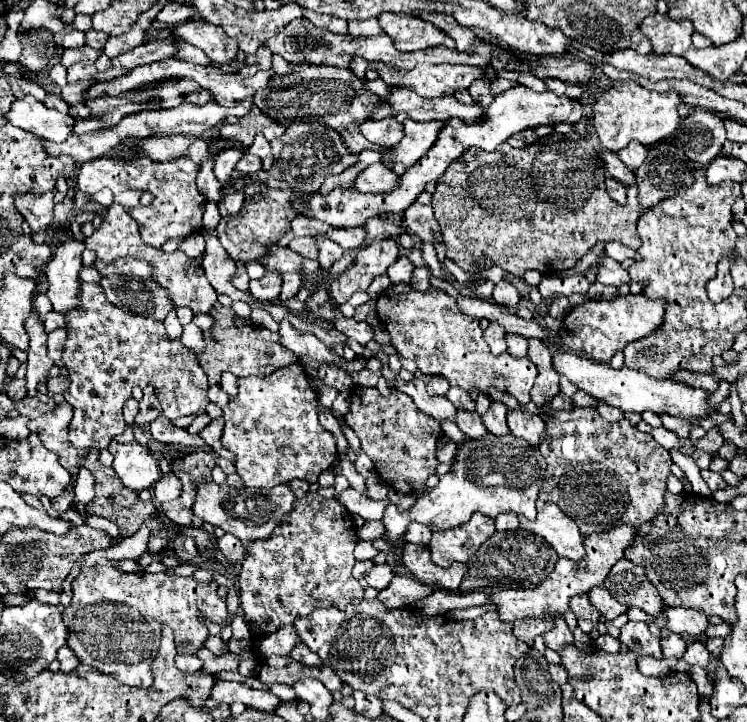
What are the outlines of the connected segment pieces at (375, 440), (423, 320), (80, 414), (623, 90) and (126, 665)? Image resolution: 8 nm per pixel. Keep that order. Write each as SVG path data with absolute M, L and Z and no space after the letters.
M374 387L362 389L352 397L352 407L350 413L344 415L344 421L360 437L362 451L372 459L380 479L396 491L420 491L438 467L434 449L442 435L440 423L434 417L420 413L414 401L404 393L392 391L390 397L382 397Z
M406 283L390 285L382 291L376 303L378 317L390 333L390 343L400 357L418 363L418 369L426 375L442 375L450 385L458 385L470 391L474 385L484 393L488 387L496 387L518 399L520 405L530 401L530 389L536 379L536 365L524 357L514 359L508 353L492 355L488 343L484 341L484 331L476 317L464 315L456 299L440 289L428 289L420 293Z
M98 283L80 285L80 309L66 313L66 327L68 339L62 363L70 373L70 387L64 399L74 407L74 417L68 425L74 447L106 449L112 437L126 429L122 405L130 399L134 385L152 385L162 403L162 413L170 421L182 415L198 415L210 403L206 397L206 373L192 349L184 347L180 339L168 339L162 321L132 315L112 305Z
M618 81L612 87L604 89L594 105L594 127L600 137L600 143L610 151L620 151L628 147L630 141L640 143L658 143L674 133L680 125L676 107L680 103L678 93L656 93L640 87L634 81Z
M100 559L92 569L84 571L74 583L72 603L62 611L68 629L68 647L80 663L118 679L130 687L150 687L152 661L160 649L162 625L168 625L176 637L178 653L196 653L204 647L208 633L189 628L202 613L208 621L224 625L228 621L226 603L218 597L216 581L196 581L182 577L166 577L164 573L118 573L108 559Z

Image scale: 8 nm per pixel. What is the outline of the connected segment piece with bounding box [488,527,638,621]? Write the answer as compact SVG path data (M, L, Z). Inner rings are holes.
M616 527L608 529L604 533L592 533L586 537L586 559L574 561L572 559L558 559L554 571L536 587L530 589L500 589L498 591L488 591L488 603L498 607L498 617L500 621L516 621L516 619L526 619L526 617L554 617L554 615L564 615L568 611L570 597L588 593L592 587L598 587L604 583L606 575L610 573L612 565L624 557L624 551L632 545L636 537L636 527Z

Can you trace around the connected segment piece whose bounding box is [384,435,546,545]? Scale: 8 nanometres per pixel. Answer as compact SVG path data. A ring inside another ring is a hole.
M484 435L480 439L464 441L456 455L458 457L454 457L450 473L442 475L436 489L418 497L410 509L400 513L396 505L388 505L384 513L384 527L390 543L398 545L412 521L424 523L428 527L438 525L440 529L448 529L466 523L476 511L488 517L496 517L506 511L514 511L518 515L524 513L528 519L536 517L534 503L542 489L542 477L546 471L546 461L538 447L528 445L528 441L514 435Z

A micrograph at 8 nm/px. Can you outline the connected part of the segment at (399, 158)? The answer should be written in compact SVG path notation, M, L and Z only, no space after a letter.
M404 121L404 139L396 145L396 149L386 151L384 155L384 165L394 165L394 163L404 163L406 167L414 165L436 141L440 129L444 127L444 121Z

